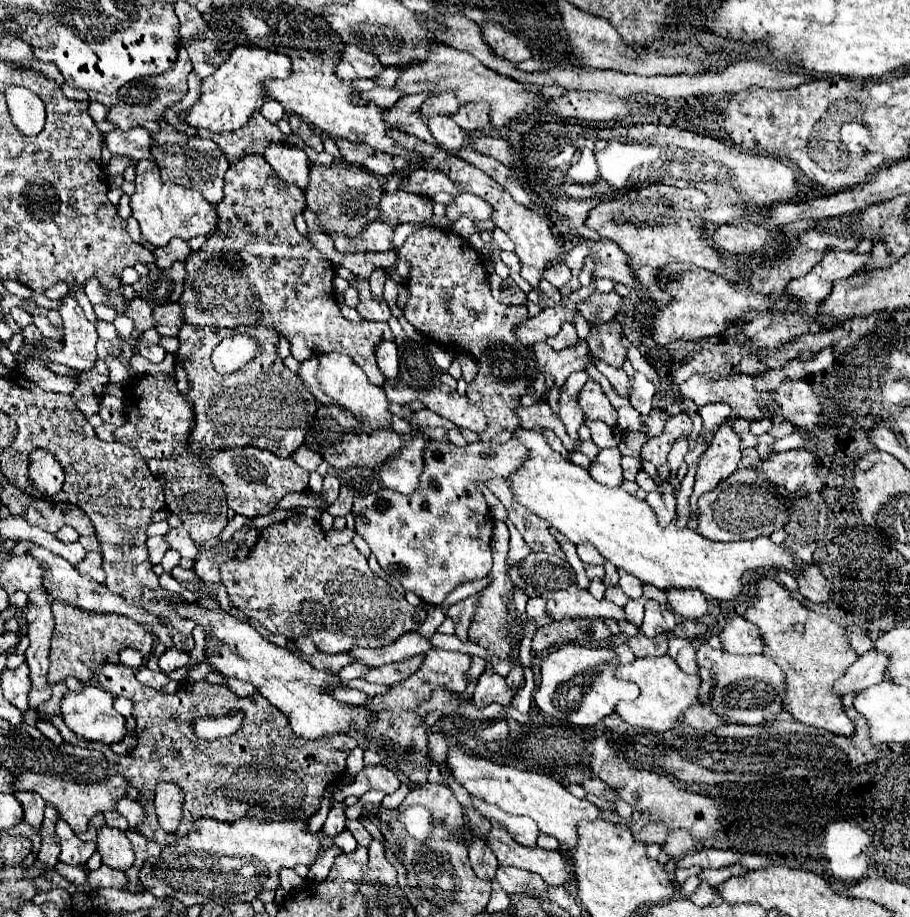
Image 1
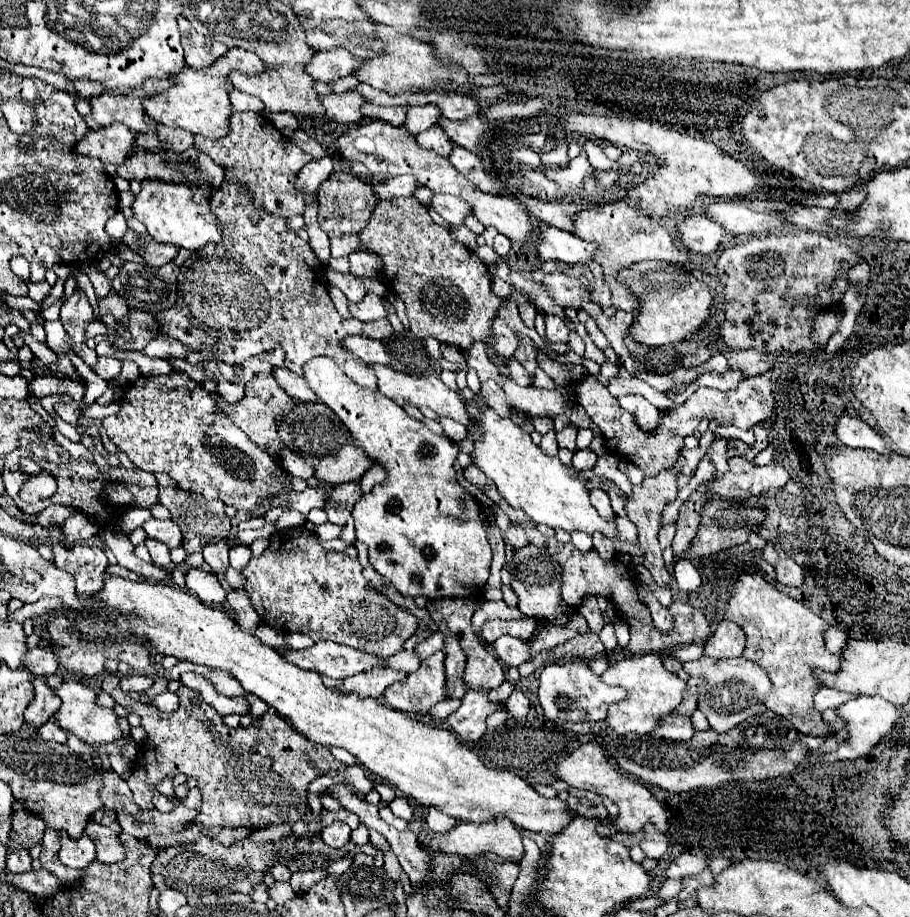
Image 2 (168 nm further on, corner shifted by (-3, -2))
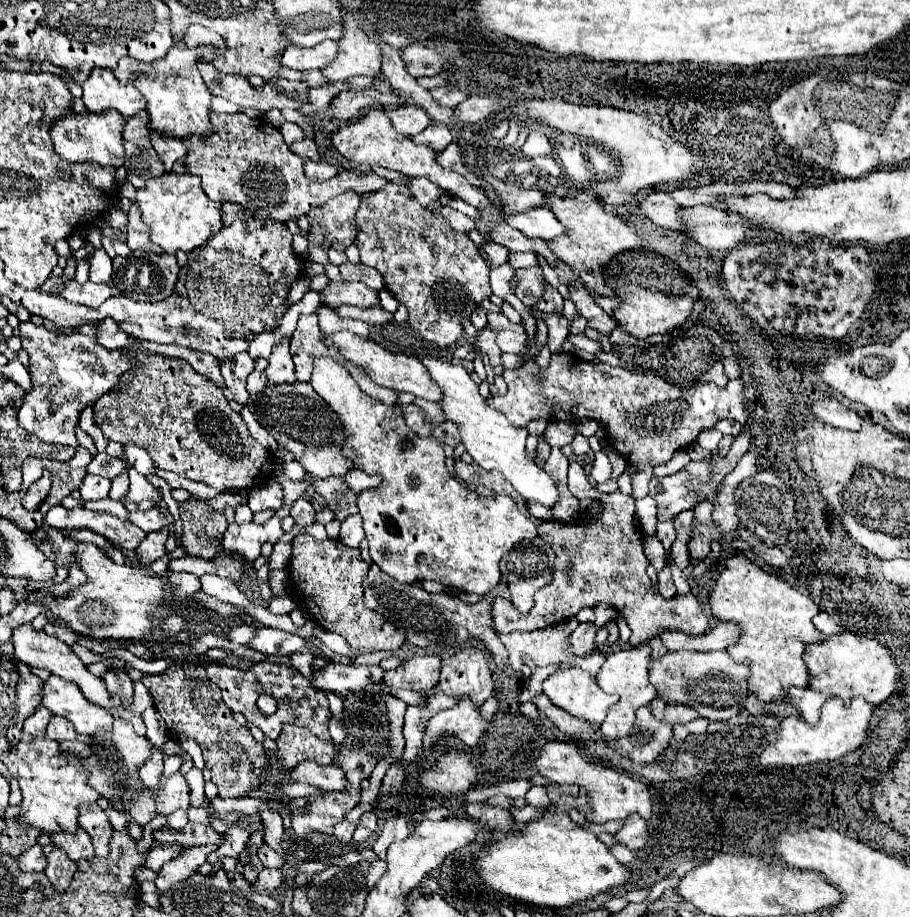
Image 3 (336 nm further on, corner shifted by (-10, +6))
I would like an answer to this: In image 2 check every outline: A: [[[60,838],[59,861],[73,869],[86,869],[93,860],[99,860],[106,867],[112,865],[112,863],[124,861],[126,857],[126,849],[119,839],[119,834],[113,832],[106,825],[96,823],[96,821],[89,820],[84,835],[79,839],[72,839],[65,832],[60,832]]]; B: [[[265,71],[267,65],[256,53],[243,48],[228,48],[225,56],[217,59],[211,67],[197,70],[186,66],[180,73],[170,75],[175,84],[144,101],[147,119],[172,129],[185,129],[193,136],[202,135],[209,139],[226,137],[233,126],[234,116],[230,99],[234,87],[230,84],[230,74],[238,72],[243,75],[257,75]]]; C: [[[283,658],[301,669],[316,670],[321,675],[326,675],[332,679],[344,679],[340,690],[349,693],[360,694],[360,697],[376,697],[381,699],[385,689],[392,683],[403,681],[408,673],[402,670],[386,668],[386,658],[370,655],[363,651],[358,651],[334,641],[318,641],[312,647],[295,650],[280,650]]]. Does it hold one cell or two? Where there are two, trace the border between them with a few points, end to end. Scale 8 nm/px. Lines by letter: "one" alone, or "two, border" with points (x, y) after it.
A: two, border (84, 834), (94, 843), (96, 859)
B: one
C: two, border (385, 668), (382, 666), (371, 668), (347, 676), (344, 679)

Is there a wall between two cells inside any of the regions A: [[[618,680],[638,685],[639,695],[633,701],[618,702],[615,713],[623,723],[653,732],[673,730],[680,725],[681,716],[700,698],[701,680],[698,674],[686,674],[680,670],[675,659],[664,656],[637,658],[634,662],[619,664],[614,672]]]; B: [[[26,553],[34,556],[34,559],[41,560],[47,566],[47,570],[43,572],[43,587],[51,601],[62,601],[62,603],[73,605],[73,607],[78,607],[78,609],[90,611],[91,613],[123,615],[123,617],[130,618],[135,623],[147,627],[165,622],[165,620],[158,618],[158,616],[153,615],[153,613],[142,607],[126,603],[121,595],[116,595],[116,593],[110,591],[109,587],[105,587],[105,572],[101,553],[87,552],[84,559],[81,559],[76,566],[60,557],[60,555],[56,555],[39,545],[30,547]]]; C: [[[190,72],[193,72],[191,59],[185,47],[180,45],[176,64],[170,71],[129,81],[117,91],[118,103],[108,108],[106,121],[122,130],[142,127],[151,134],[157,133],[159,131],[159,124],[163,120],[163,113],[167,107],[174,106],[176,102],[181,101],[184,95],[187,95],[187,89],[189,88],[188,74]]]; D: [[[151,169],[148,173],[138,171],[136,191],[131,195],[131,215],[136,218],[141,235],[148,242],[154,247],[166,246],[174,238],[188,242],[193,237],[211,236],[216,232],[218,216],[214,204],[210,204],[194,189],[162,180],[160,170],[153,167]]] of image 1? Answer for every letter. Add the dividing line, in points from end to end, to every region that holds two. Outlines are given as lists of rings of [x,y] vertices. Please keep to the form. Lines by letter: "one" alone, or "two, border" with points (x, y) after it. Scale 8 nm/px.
A: one
B: two, border (75, 566), (81, 574), (104, 584)
C: one
D: one

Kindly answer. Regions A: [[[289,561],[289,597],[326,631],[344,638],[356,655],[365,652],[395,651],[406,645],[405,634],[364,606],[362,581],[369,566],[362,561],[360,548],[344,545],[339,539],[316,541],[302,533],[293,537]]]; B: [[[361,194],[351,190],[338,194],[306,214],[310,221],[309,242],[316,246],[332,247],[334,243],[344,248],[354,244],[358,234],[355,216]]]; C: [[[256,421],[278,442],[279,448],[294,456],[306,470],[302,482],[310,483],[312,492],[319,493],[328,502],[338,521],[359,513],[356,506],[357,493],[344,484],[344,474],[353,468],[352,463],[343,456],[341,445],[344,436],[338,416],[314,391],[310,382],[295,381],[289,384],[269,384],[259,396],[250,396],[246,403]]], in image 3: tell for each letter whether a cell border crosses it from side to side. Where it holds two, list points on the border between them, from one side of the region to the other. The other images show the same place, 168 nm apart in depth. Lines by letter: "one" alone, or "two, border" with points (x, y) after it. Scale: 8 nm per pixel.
A: one
B: one
C: two, border (306, 472), (317, 478), (332, 476), (342, 478)

